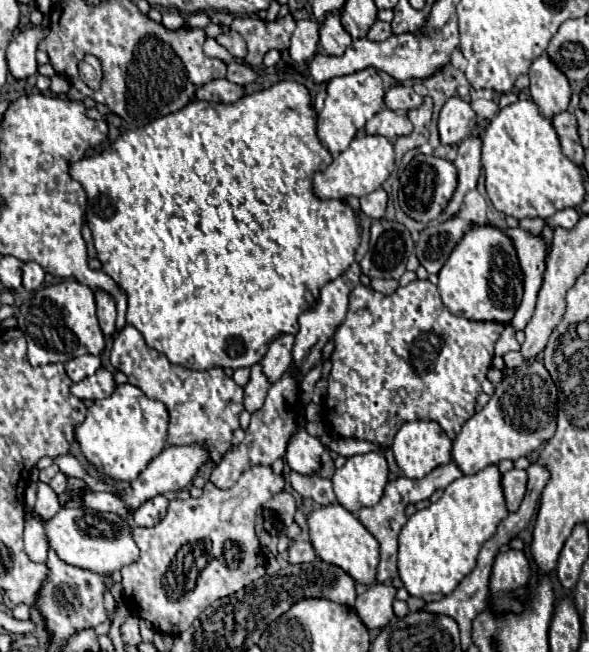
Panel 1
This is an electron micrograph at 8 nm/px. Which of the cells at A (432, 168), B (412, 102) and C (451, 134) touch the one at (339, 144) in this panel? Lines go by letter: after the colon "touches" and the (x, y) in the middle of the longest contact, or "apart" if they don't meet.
A: apart
B: touches (384, 98)
C: apart

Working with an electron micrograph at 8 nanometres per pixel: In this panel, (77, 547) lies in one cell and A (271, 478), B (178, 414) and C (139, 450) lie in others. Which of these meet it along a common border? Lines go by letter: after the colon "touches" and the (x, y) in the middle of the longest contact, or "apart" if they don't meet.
A: touches (138, 549)
B: apart
C: apart

